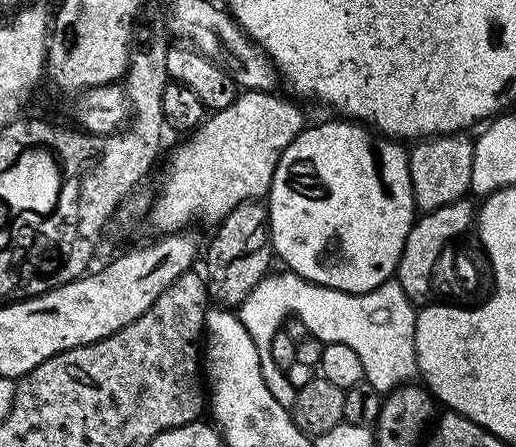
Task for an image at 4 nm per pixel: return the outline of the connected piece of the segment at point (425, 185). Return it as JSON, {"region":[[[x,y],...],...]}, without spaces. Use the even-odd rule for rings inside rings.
{"region":[[[443,133],[435,137],[427,137],[416,142],[414,149],[408,150],[409,174],[411,175],[411,191],[413,204],[421,213],[430,213],[439,207],[447,207],[447,203],[462,200],[470,192],[471,159],[473,158],[473,141],[461,133]]]}

